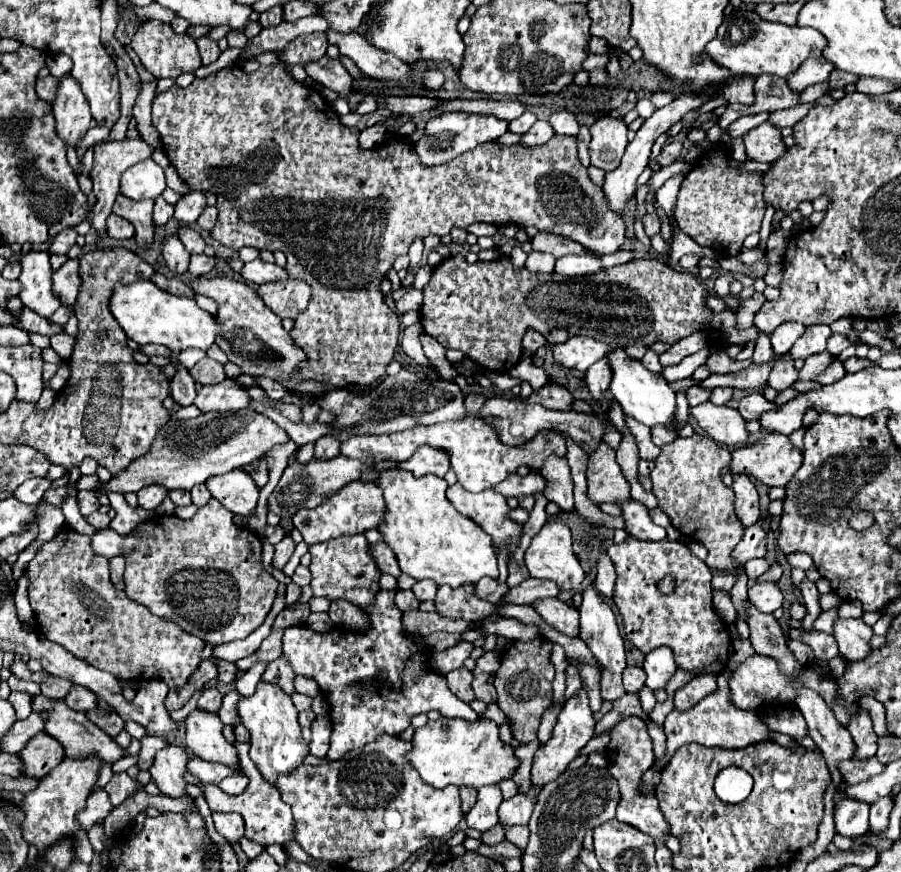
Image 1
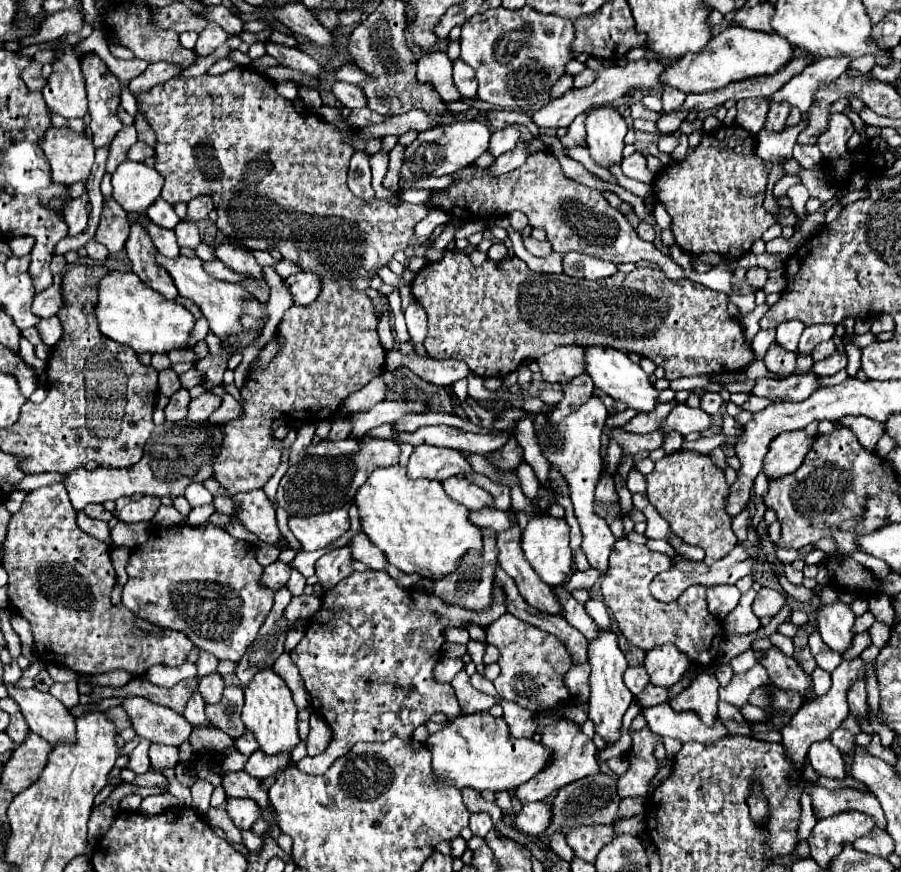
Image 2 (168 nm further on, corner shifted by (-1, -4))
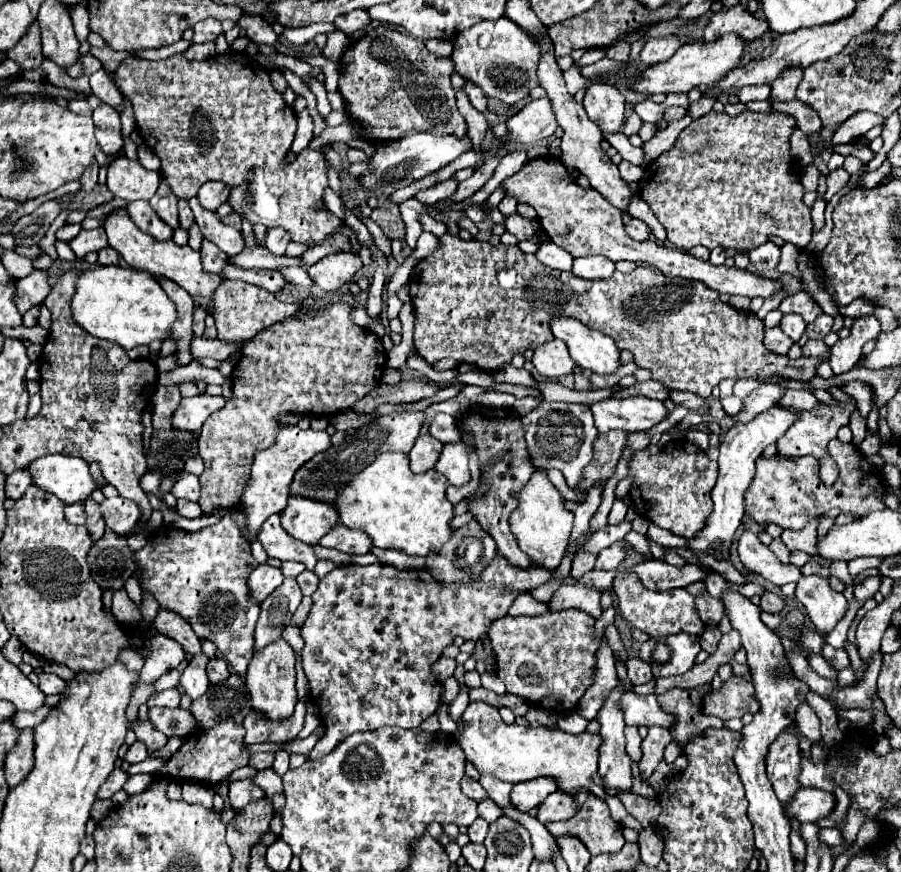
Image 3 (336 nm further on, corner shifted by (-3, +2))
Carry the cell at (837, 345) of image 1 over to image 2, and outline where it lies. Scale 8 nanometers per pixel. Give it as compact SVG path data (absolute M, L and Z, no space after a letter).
M828 340L828 342L820 342L820 344L814 348L812 360L814 360L814 362L824 360L824 358L828 358L832 352L836 352L836 348L834 348L834 342L832 342L832 340Z

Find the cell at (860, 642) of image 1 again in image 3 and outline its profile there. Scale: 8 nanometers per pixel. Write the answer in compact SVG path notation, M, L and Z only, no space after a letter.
M802 576L796 586L796 598L804 606L806 616L812 620L816 630L822 634L830 634L848 610L844 594L834 592L828 586L828 578L822 576Z

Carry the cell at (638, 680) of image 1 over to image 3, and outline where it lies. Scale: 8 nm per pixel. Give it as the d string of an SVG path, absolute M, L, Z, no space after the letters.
M628 658L626 660L626 672L628 672L628 678L634 686L636 684L646 684L654 678L652 670L650 670L650 664L640 660L640 658Z

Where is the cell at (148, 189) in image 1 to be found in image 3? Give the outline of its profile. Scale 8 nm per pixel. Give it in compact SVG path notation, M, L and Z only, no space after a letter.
M118 158L112 160L108 166L108 190L122 200L150 200L158 186L160 186L160 174L154 170L146 170L140 162Z

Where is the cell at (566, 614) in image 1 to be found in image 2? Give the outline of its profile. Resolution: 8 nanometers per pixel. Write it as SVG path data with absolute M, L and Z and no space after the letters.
M512 520L512 526L504 532L496 532L496 548L498 548L498 564L502 570L516 582L522 598L536 610L548 614L560 614L560 604L554 598L550 586L546 586L532 566L526 562L520 548L520 528L518 522Z

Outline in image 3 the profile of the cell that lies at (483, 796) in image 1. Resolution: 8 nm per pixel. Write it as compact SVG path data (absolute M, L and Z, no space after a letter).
M478 818L478 820L468 828L468 836L470 836L470 840L476 842L476 844L484 842L486 834L488 834L488 822L486 822L484 818Z

